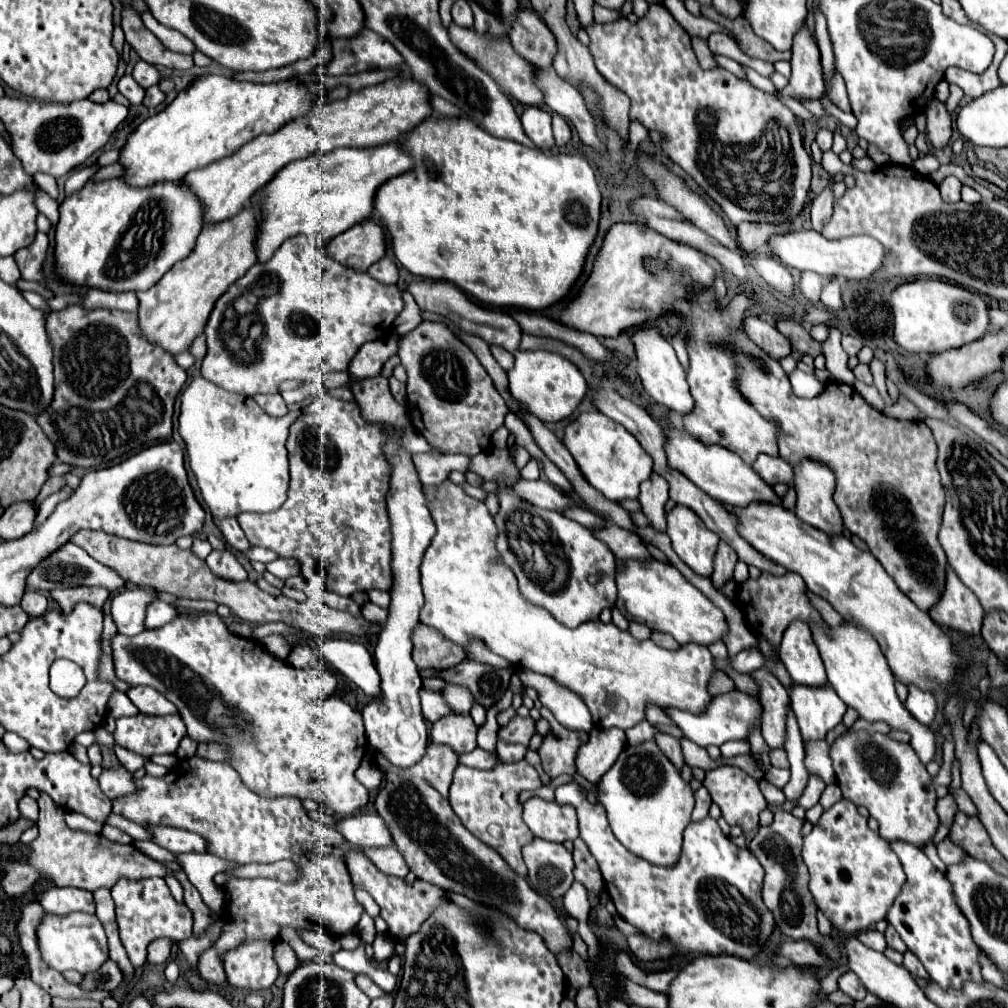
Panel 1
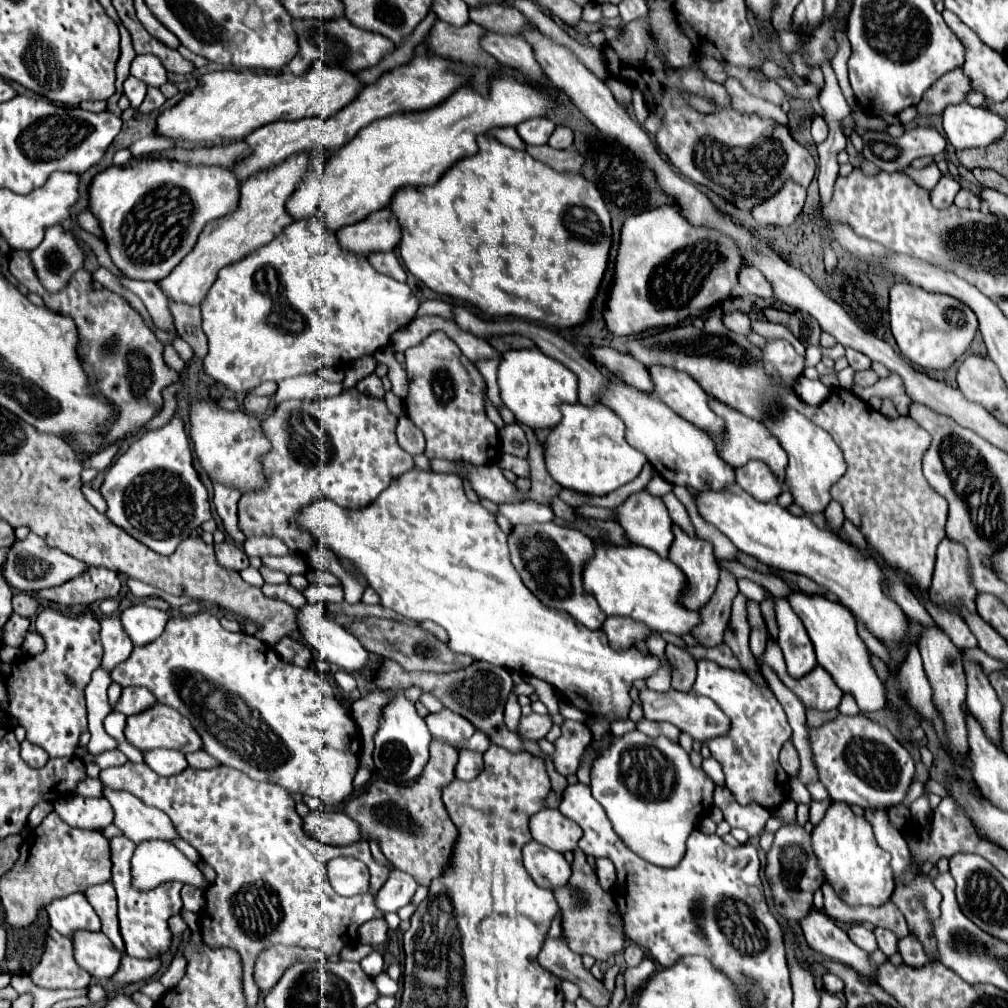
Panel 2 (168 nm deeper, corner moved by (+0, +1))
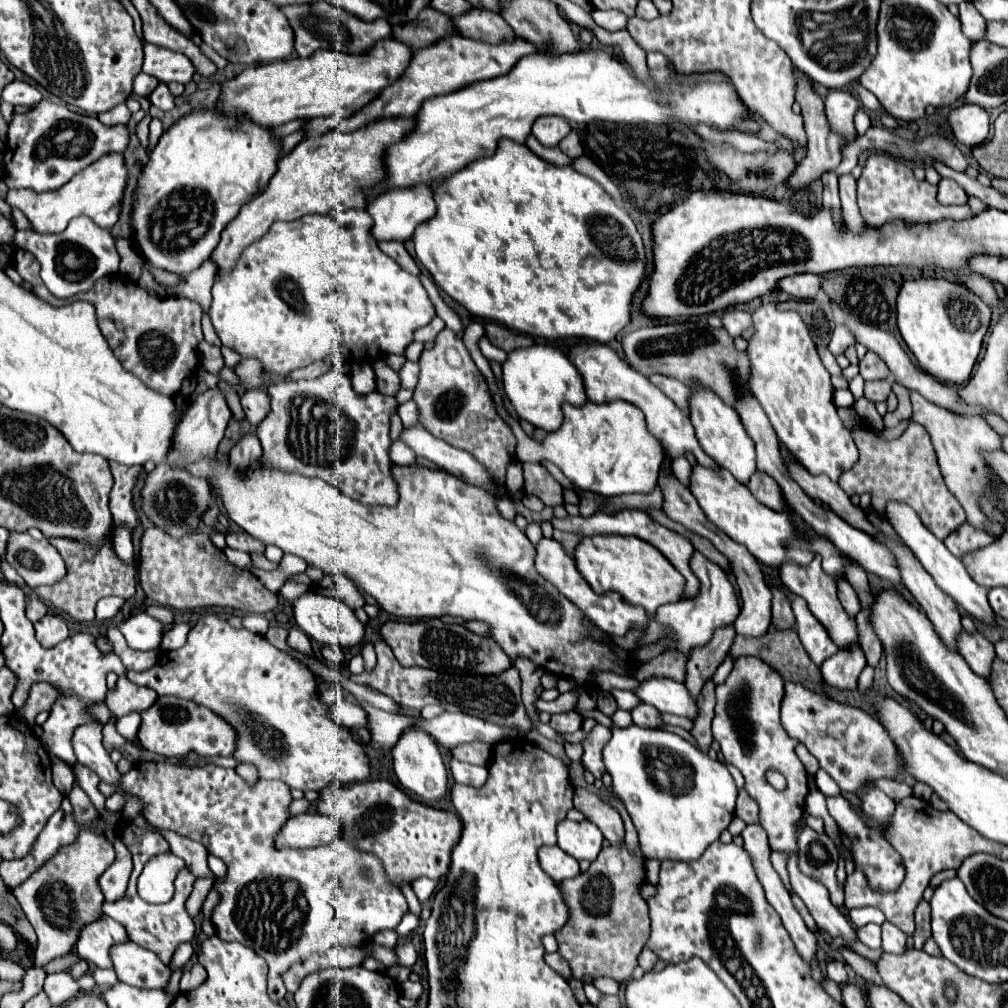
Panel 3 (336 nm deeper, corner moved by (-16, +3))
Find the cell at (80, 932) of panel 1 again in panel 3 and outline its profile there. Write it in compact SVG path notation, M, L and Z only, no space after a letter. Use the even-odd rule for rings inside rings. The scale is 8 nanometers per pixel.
M134 942L112 948L112 962L122 982L142 990L164 990L172 976L172 970L162 964L154 952L148 952Z

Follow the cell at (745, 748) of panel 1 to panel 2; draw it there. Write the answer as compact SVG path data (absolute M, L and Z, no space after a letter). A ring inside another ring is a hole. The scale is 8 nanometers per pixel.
M706 758L706 760L702 762L702 768L704 768L704 772L706 772L714 782L724 784L724 772L722 772L722 764L720 764L718 760Z

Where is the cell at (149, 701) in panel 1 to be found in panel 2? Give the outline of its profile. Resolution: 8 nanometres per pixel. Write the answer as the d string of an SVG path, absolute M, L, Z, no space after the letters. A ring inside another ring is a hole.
M124 688L120 702L116 704L116 710L130 716L130 714L140 714L140 710L148 710L156 704L156 696L148 688Z

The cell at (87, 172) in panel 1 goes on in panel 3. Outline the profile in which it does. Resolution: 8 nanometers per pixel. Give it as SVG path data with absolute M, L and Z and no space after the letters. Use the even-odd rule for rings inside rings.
M152 118L149 124L149 151L151 151L154 146L156 146L156 142L158 142L158 138L162 136L163 132L164 129L161 121L157 118Z

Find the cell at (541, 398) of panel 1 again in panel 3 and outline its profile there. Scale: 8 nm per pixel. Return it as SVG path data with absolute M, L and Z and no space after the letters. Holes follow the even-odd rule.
M534 344L530 348L520 348L516 352L510 352L502 364L502 382L504 382L504 392L510 404L514 406L518 418L546 432L554 432L556 428L560 428L562 402L580 406L588 400L584 396L584 384L580 380L580 374L576 372L576 368L572 368L568 356L562 354L558 348L546 344Z

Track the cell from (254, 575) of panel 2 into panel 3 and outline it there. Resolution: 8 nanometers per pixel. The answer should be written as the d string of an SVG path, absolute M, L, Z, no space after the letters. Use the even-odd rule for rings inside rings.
M224 548L222 552L226 554L226 558L228 558L230 564L234 564L238 568L252 568L252 562L250 562L248 554L244 554L240 550L230 550L230 548Z

